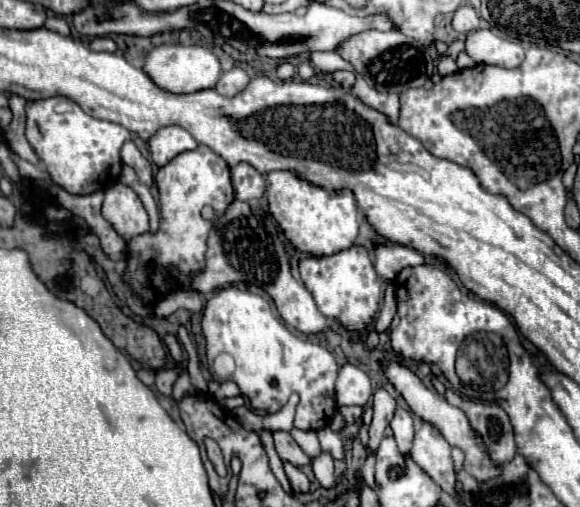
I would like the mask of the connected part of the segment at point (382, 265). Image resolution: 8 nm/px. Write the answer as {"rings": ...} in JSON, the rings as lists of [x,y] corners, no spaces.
{"rings":[[[373,243],[373,255],[375,255],[375,271],[383,277],[393,281],[403,267],[409,265],[421,265],[425,263],[423,255],[417,253],[415,249],[401,249],[399,245],[383,245],[383,243]]]}

